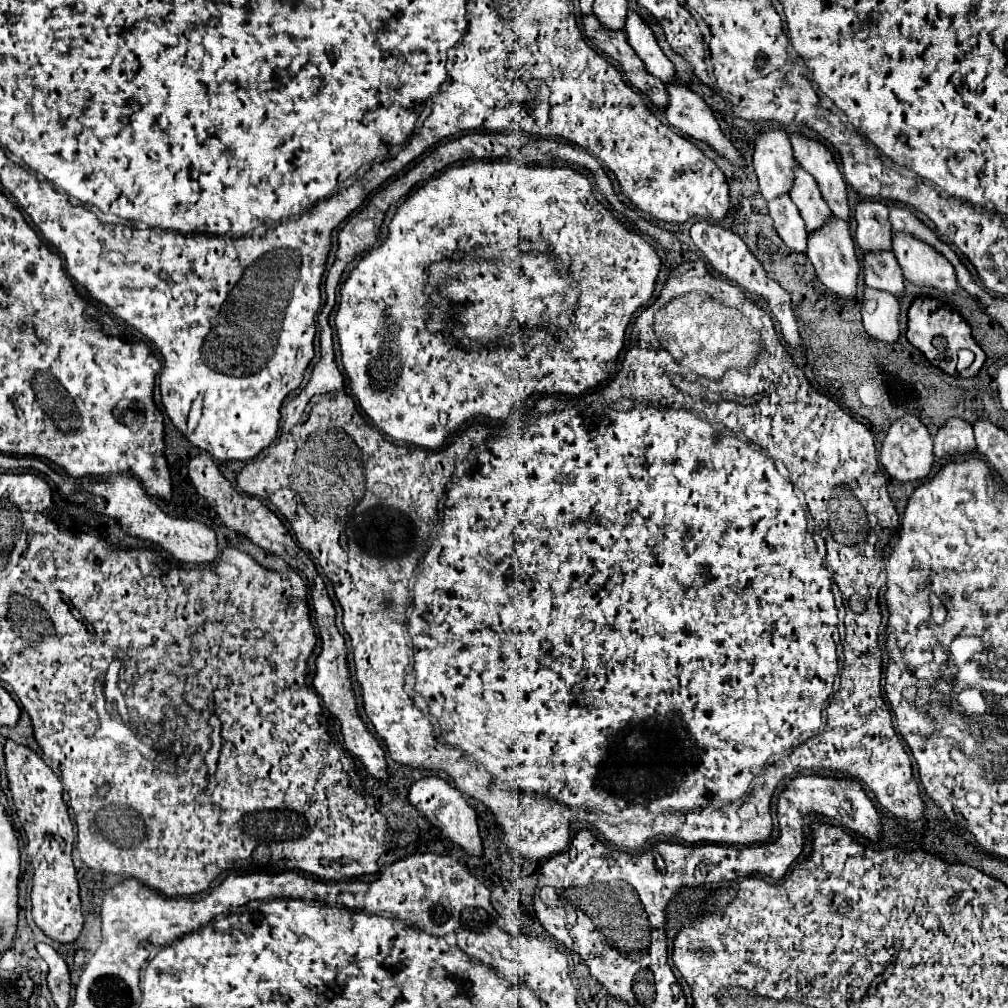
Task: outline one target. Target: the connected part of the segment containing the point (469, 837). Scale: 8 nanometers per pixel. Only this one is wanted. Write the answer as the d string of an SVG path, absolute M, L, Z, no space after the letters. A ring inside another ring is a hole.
M422 777L420 781L416 781L410 789L408 795L410 803L414 807L418 807L418 811L422 815L426 815L438 829L442 829L442 833L454 841L456 845L460 845L462 849L466 849L470 855L482 855L482 841L478 835L478 823L476 823L476 811L468 805L468 801L464 799L462 791L458 787L454 787L448 779L444 777Z

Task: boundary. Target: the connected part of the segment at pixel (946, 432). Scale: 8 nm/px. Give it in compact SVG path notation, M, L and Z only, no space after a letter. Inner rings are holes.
M952 417L948 419L934 437L934 453L936 457L950 457L956 453L966 453L976 447L972 425L964 419Z

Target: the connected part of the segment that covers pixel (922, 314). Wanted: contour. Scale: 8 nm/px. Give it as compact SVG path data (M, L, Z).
M918 297L918 299L914 299L914 303L908 309L908 331L906 331L906 337L916 349L920 349L928 357L928 361L932 365L940 367L942 371L946 371L950 375L956 373L956 361L958 361L958 351L960 349L970 349L976 355L974 363L968 367L968 377L976 375L980 371L980 367L984 365L984 361L986 361L984 351L972 339L972 331L970 331L968 321L956 309L950 309L948 305L940 303L934 297Z

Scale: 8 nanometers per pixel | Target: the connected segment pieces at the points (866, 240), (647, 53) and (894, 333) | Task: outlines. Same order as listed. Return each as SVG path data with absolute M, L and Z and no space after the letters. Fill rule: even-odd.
M864 199L856 205L854 209L854 219L858 223L856 227L856 243L860 245L862 251L882 251L882 249L890 249L892 243L892 229L890 229L890 221L888 221L888 207L884 201L878 199Z
M632 9L628 11L624 29L626 29L626 35L628 35L628 41L630 41L632 49L644 61L648 73L662 79L664 83L670 81L674 77L674 65L662 53L652 29L642 21L642 17L636 11L632 11Z
M872 287L864 289L862 321L870 337L878 341L894 343L900 335L898 313L900 313L900 303L892 293L878 291Z

